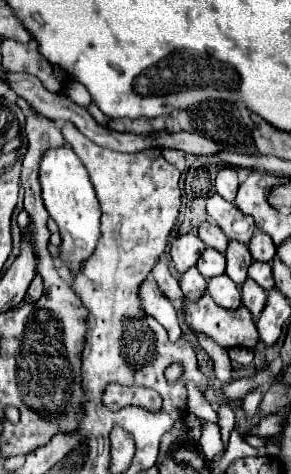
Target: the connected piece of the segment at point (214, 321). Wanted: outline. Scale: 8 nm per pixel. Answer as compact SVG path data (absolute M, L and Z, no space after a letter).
M204 294L198 302L184 300L184 310L186 324L194 332L208 334L224 348L254 348L258 342L256 320L252 320L252 314L248 314L244 306L240 306L236 312L228 312L226 308L220 308L208 294Z

